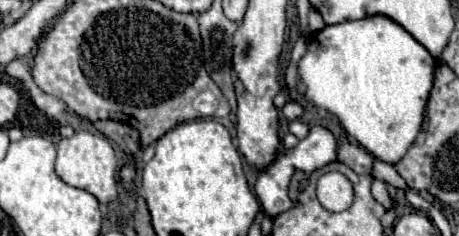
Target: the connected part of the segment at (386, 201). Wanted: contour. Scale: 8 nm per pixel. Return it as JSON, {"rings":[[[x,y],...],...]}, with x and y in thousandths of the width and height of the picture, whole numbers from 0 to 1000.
{"rings":[[[815,767],[810,775],[810,826],[815,826],[815,843],[841,886],[841,894],[850,894],[854,886],[854,869],[858,869],[858,852],[854,852],[854,835],[845,826],[845,809],[841,809],[841,775],[837,767]]]}

